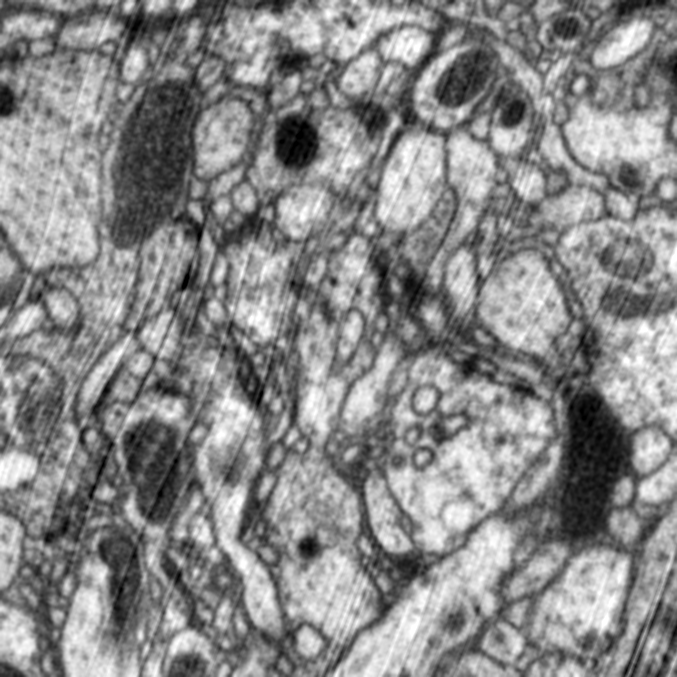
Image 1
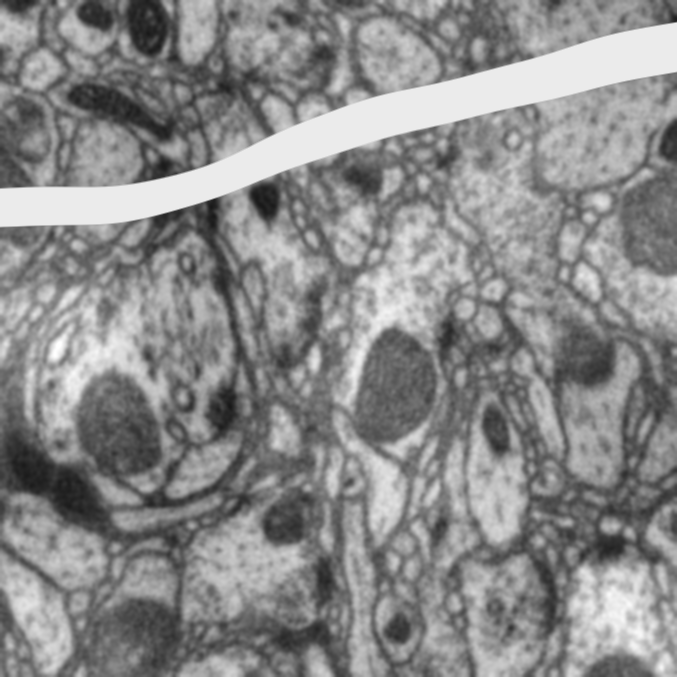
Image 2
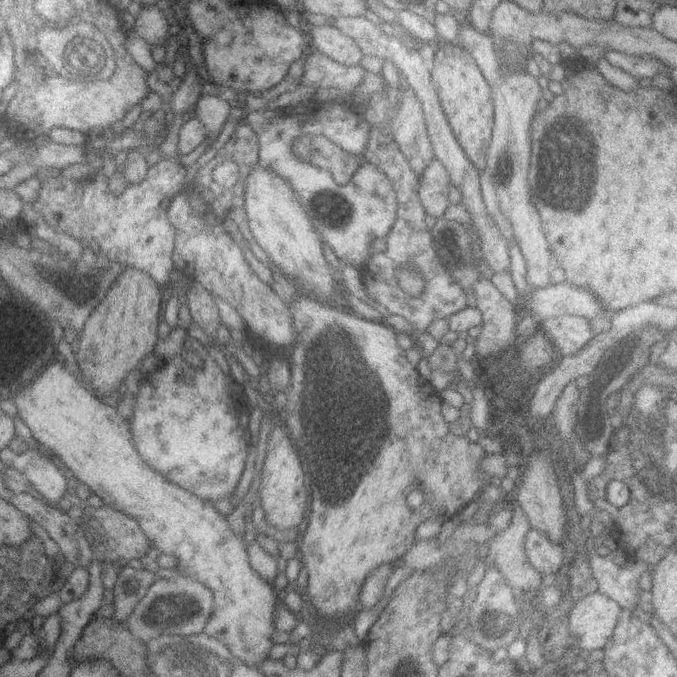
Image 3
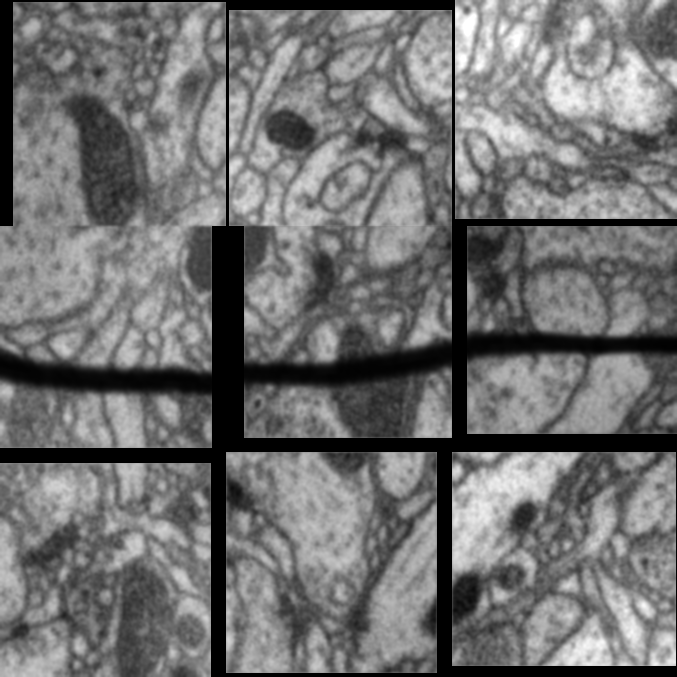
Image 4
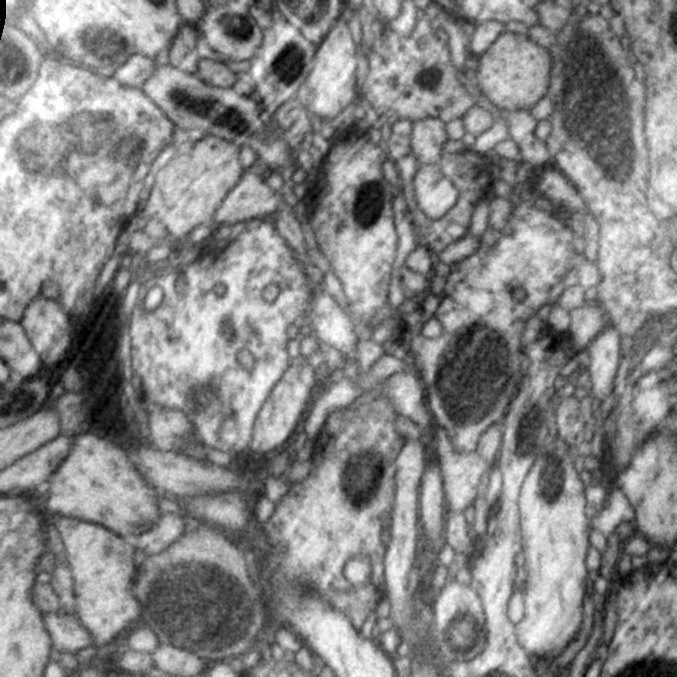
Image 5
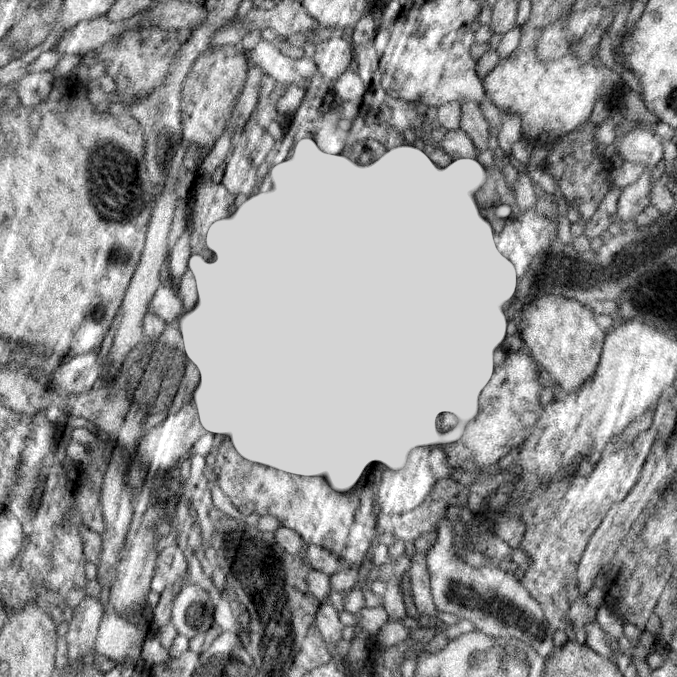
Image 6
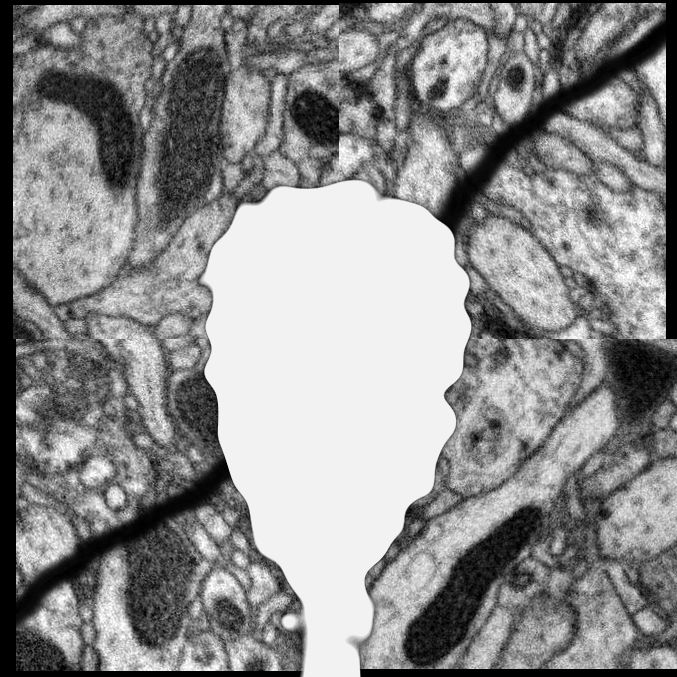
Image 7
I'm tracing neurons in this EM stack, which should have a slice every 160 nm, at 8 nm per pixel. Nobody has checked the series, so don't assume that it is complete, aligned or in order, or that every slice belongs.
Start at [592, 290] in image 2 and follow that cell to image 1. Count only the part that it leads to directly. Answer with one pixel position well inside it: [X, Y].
[20, 324]

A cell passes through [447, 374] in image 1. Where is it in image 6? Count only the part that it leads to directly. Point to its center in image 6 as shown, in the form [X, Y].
[490, 412]

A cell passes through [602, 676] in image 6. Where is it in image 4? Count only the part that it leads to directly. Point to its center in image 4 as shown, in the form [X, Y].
[554, 617]

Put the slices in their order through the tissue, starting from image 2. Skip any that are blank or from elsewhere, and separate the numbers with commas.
2, 5, 1, 7, 4, 3, 6

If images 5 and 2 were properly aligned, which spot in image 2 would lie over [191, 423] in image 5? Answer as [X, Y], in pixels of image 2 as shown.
[110, 465]

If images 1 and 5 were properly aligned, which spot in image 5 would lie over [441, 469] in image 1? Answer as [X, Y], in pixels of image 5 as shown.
[223, 362]

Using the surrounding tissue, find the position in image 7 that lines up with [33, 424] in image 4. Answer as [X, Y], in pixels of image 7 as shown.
[62, 440]

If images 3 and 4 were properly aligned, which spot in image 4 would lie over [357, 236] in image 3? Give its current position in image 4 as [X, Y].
[326, 230]

